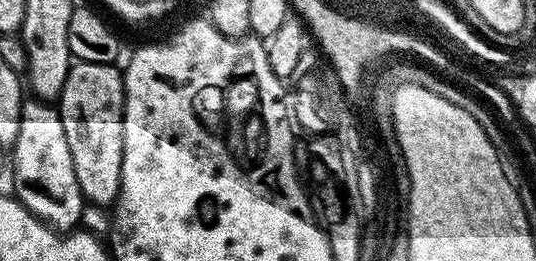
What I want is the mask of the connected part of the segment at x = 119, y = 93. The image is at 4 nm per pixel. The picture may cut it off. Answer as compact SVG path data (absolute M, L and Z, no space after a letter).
M74 61L61 89L59 113L63 132L67 132L67 145L71 147L71 160L75 164L75 180L79 180L81 197L95 206L112 207L121 187L123 168L125 79L122 71L113 64Z

